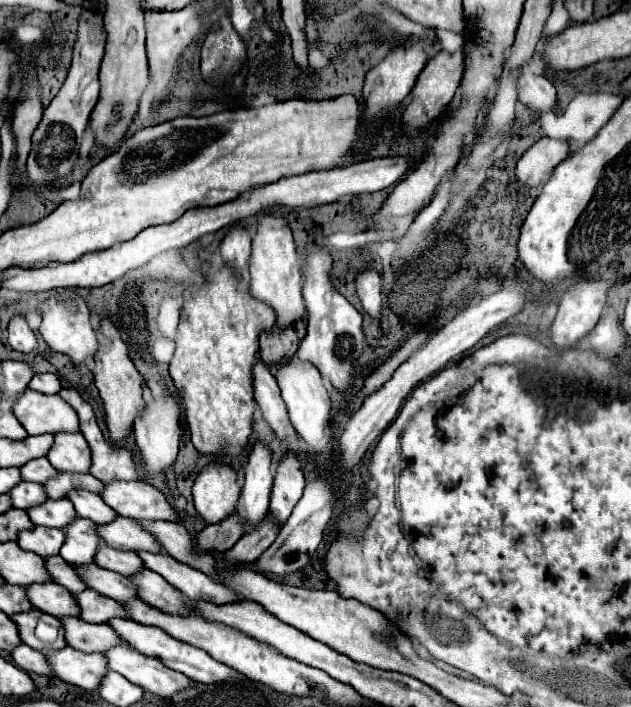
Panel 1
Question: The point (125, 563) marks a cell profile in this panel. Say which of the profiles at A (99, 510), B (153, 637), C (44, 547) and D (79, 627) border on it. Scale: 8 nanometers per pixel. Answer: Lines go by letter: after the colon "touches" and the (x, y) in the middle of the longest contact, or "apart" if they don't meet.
A: apart
B: apart
C: apart
D: apart

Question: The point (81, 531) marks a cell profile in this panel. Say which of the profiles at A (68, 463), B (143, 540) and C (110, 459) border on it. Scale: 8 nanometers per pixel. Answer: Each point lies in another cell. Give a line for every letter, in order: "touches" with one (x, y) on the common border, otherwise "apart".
A: apart
B: touches (96, 533)
C: apart

